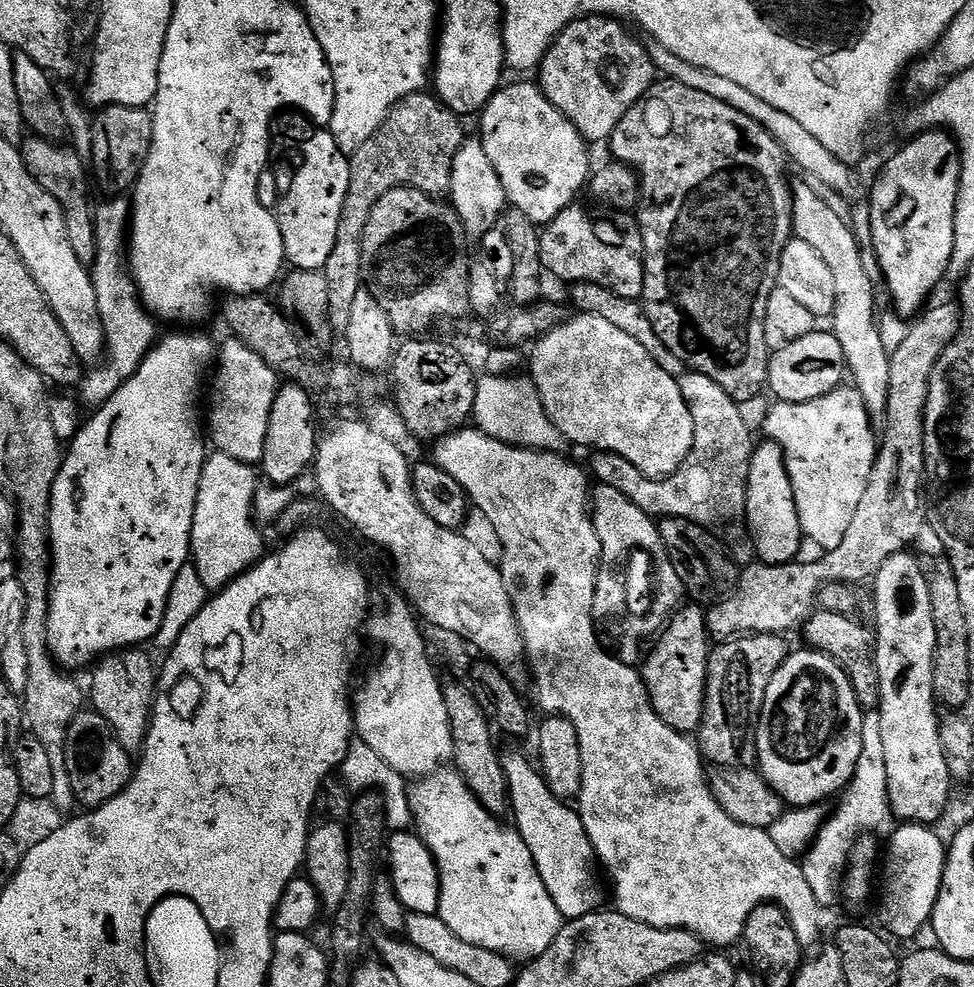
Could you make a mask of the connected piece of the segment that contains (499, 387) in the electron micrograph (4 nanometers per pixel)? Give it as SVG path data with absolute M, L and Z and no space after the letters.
M484 374L476 382L476 401L472 411L475 427L507 444L517 444L519 448L539 448L546 452L560 452L566 439L560 432L555 422L548 416L544 409L544 403L540 397L540 391L531 378L520 377L520 374L489 375Z

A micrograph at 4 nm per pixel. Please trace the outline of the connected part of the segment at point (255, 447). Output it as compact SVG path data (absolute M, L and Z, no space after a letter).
M228 338L224 345L219 345L214 376L215 372L212 405L206 408L206 432L211 447L222 454L238 458L240 462L259 465L264 459L271 414L276 395L282 387L281 377L275 368L268 365L266 358L262 358L262 354L235 338Z

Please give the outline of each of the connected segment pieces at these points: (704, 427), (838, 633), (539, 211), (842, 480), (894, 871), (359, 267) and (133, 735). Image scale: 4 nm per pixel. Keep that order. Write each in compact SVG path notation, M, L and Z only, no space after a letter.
M688 370L679 377L682 396L690 406L694 418L694 446L684 465L673 476L651 480L644 476L634 462L613 452L596 452L590 472L597 481L614 486L626 494L638 510L653 518L677 516L686 518L707 532L712 532L728 549L737 565L747 566L757 559L756 547L748 529L746 514L746 490L750 474L750 458L754 447L752 432L740 413L741 405L714 378Z
M823 610L813 611L812 615L804 621L802 633L809 649L825 652L833 656L846 670L852 679L856 697L860 707L865 710L876 710L880 706L880 682L878 666L876 665L876 641L873 633L864 624L859 624L859 619L842 614L830 614Z
M505 83L490 98L490 102L479 113L480 133L478 139L486 150L486 156L494 166L498 178L504 187L507 203L517 212L526 214L537 226L550 223L562 210L573 207L576 195L585 191L590 180L588 168L589 145L575 126L546 98L539 83L508 84Z
M854 386L835 388L822 398L814 398L814 402L776 402L773 405L764 420L763 435L774 441L784 452L784 461L794 486L800 525L805 535L799 546L797 563L813 565L814 562L820 562L828 550L842 546L842 538L846 538L846 530L850 530L850 522L854 522L854 513L858 511L858 502L862 502L862 494L866 494L870 470L876 461L878 432L872 429L874 421L868 415L862 394Z
M907 822L899 825L900 829L888 840L888 853L883 853L882 868L884 864L884 885L879 885L878 900L880 896L880 920L884 923L883 931L893 941L912 940L923 928L929 927L932 911L936 909L938 894L942 890L942 878L944 867L948 861L948 848L940 841L940 836L931 827L922 824L909 824Z
M427 91L415 92L414 95L400 101L392 109L386 122L382 122L379 130L369 140L362 142L362 146L358 146L356 152L351 153L350 190L346 194L346 206L342 206L342 222L338 222L338 242L334 242L334 254L330 254L330 262L326 262L326 266L322 269L326 282L330 286L328 320L333 329L347 329L350 312L354 310L354 298L358 298L363 285L360 283L366 280L364 235L366 234L366 222L370 222L370 210L378 206L378 198L390 194L390 190L405 186L420 188L427 196L433 198L440 198L451 193L454 158L466 139L460 120L461 117L453 112L439 96L429 94Z
M121 650L103 657L95 668L92 688L90 684L91 707L110 722L128 752L139 753L148 738L148 728L152 725L153 709L156 707L157 665L156 668L152 665L144 650Z

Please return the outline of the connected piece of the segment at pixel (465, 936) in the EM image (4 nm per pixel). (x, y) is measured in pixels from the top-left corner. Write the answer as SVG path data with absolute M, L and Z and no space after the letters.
M456 770L433 772L415 781L416 789L409 791L412 804L414 828L424 844L432 851L440 867L440 910L439 917L462 942L494 950L509 958L531 962L541 956L560 933L562 917L553 907L550 890L536 869L536 862L515 827L508 828L480 805L475 793Z

